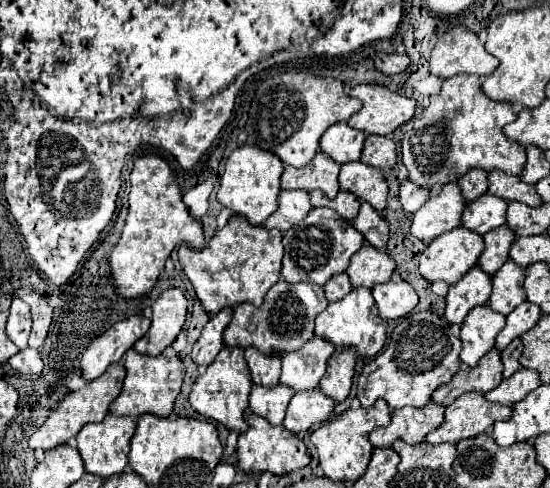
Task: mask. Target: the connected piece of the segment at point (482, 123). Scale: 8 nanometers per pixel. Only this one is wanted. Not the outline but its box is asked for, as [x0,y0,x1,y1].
[402,73,526,189]

